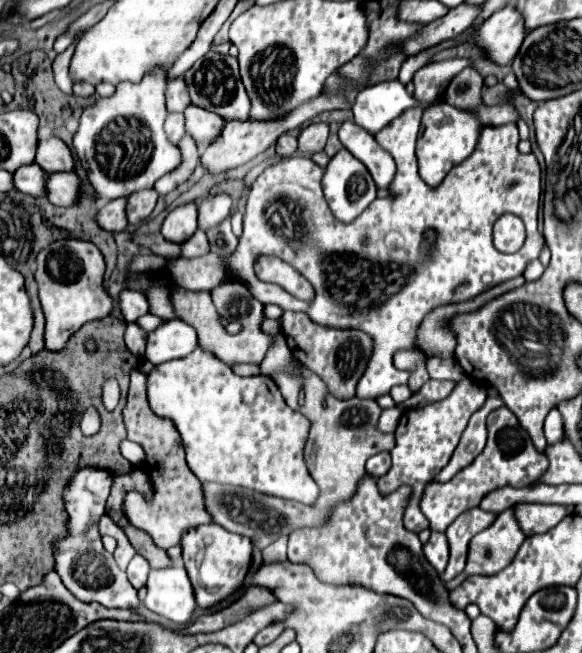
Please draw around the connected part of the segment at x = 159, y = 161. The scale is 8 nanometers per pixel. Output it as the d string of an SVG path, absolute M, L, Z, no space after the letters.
M156 66L144 74L142 82L120 82L110 98L98 98L84 110L72 146L82 166L86 160L86 172L96 200L114 200L130 196L136 190L152 188L158 178L182 164L178 146L168 142L164 134L164 118L168 114L164 102L166 82L168 70Z

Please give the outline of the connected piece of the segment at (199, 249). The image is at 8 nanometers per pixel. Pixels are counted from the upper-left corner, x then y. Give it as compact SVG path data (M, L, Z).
M198 230L194 236L190 236L190 240L184 240L180 248L182 248L184 258L196 258L196 256L208 254L208 238L204 230Z

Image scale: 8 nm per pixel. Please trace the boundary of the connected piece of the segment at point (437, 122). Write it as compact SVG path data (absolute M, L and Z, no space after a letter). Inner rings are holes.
M438 102L438 104L430 106L424 112L422 126L424 128L422 128L422 134L418 136L418 144L416 144L420 176L430 188L436 188L446 178L446 174L450 172L452 166L464 162L472 154L484 126L472 110L462 110L462 108L450 106L446 102Z

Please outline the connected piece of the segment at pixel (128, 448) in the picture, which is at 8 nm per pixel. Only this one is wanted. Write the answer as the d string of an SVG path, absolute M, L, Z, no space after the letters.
M122 440L122 442L120 442L120 452L122 452L122 456L124 456L132 466L140 466L140 464L144 462L144 450L142 450L136 442Z

